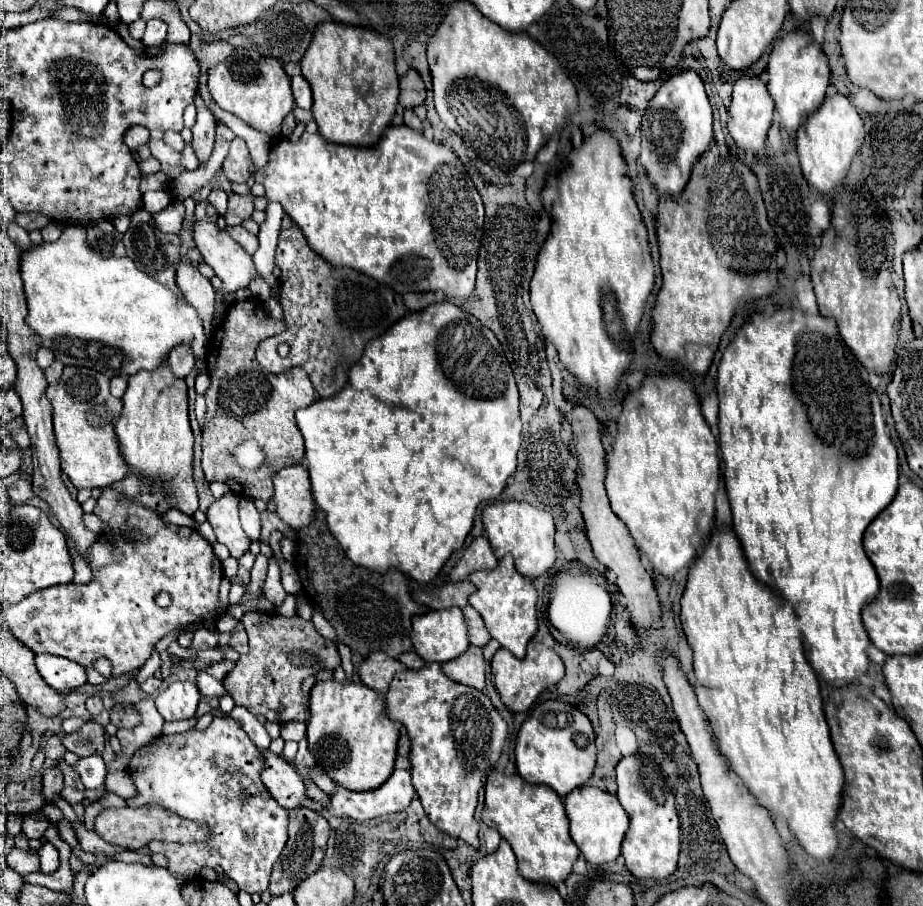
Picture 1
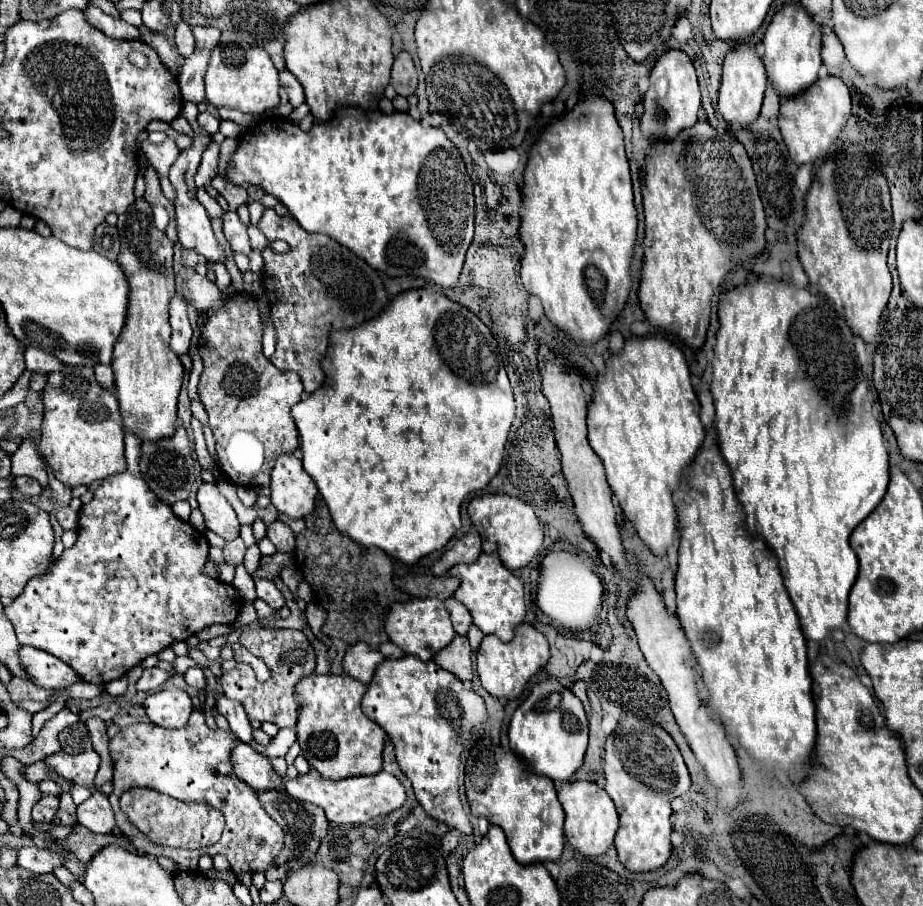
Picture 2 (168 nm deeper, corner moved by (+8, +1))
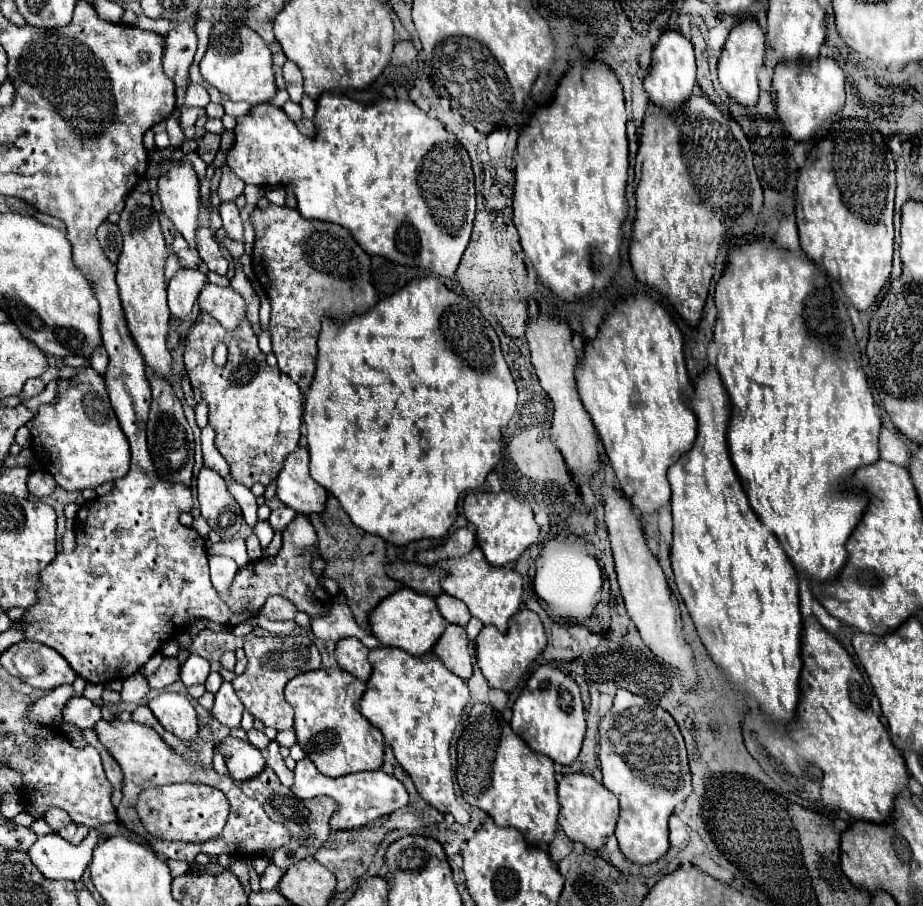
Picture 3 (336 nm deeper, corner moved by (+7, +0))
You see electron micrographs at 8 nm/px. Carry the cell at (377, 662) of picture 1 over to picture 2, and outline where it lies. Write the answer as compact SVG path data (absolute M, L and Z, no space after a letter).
M357 643L347 649L343 659L343 669L353 679L359 679L361 683L369 685L375 675L375 669L383 663L383 659L385 657L377 649L369 647L367 643Z

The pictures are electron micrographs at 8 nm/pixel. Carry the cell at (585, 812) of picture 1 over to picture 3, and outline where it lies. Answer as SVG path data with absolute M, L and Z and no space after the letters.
M564 774L558 782L558 802L560 814L558 824L566 832L566 836L574 842L582 842L590 850L600 850L608 836L614 834L614 826L618 820L618 798L606 790L600 782L586 774Z

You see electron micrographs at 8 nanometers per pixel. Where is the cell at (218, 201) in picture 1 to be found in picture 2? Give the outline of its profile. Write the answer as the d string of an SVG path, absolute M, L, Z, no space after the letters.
M213 141L207 147L207 153L203 153L201 167L195 175L195 185L197 187L207 187L217 177L217 157L219 157L219 145Z

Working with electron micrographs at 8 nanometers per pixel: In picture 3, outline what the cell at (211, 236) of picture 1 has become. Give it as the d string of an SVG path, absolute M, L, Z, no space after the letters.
M186 162L174 164L170 172L158 178L158 198L162 212L174 222L186 242L196 248L200 188L194 168Z

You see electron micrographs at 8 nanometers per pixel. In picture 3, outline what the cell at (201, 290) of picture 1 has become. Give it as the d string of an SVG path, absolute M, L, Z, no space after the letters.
M206 284L200 292L198 306L202 312L216 318L226 330L238 328L238 324L246 318L246 302L230 286L222 288L216 284Z

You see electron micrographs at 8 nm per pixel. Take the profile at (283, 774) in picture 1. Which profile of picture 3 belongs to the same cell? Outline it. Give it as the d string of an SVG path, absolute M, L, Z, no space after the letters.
M226 736L222 742L218 742L218 752L226 760L228 774L238 782L246 778L254 778L266 766L262 752L254 748L250 742L240 738Z

